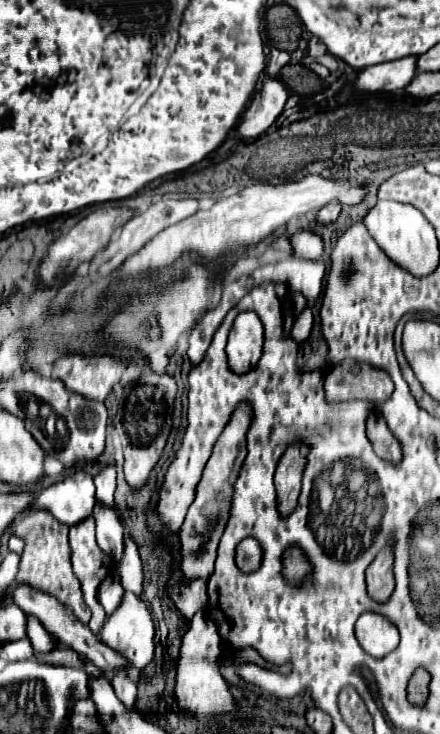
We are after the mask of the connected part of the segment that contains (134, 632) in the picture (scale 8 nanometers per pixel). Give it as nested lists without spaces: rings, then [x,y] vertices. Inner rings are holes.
[[[123,599],[121,605],[115,609],[115,613],[111,617],[107,617],[103,629],[99,631],[99,639],[109,645],[111,649],[115,649],[117,653],[121,653],[123,657],[127,657],[127,661],[133,661],[133,669],[143,669],[151,663],[153,659],[153,619],[151,613],[145,605],[145,601],[141,599]]]

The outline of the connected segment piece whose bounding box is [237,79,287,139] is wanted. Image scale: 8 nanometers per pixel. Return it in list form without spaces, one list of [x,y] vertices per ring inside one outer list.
[[[267,79],[261,87],[259,99],[249,105],[249,109],[243,113],[241,123],[237,127],[239,135],[245,139],[257,139],[261,133],[265,133],[273,121],[279,117],[287,101],[287,91],[277,79]]]

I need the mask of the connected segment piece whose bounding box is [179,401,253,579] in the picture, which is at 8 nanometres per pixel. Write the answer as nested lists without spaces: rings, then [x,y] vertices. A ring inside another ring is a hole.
[[[241,402],[231,415],[231,421],[225,426],[219,441],[213,447],[213,455],[209,457],[203,477],[197,485],[197,495],[189,513],[181,525],[181,571],[185,579],[207,579],[213,573],[215,551],[223,527],[229,519],[229,499],[231,499],[231,485],[239,475],[243,459],[247,455],[246,433],[251,424],[253,410],[248,402]]]

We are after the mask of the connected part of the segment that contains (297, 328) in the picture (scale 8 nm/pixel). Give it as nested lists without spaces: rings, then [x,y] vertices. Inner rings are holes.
[[[303,309],[297,317],[295,317],[295,323],[293,323],[293,329],[291,329],[291,337],[297,341],[297,343],[303,343],[309,339],[309,333],[311,333],[311,325],[313,325],[313,315],[311,315],[311,309]]]

